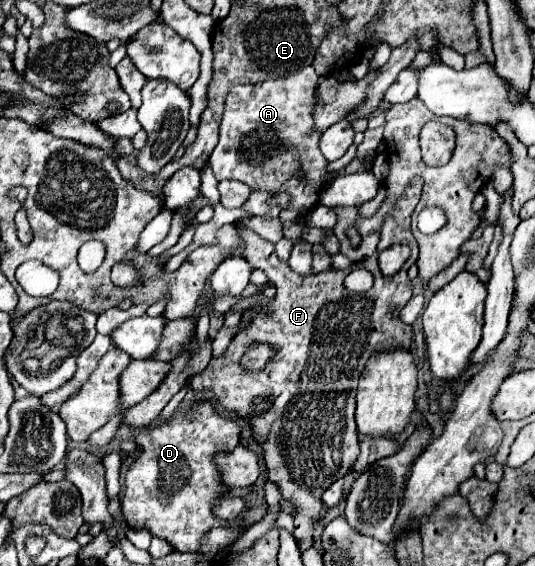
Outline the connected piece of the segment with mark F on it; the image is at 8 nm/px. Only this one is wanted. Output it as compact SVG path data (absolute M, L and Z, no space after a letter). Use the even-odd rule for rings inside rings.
M234 222L238 236L242 238L242 256L246 254L246 260L250 266L260 268L268 280L276 280L278 292L272 300L272 304L262 304L252 310L246 310L244 316L254 316L248 330L234 336L226 348L226 352L220 358L212 358L208 368L202 372L202 382L206 390L210 390L214 396L218 396L218 402L226 410L234 410L238 416L248 418L254 426L256 440L262 444L264 460L268 466L268 478L276 480L280 484L280 492L284 500L292 500L296 504L296 538L300 540L300 550L306 550L312 546L312 530L314 522L324 516L326 506L320 500L320 494L338 478L344 478L348 470L352 468L356 454L358 454L358 430L354 422L354 408L356 408L356 388L358 388L358 376L370 358L372 352L380 350L392 350L392 348L410 348L412 344L412 326L404 324L398 314L406 306L406 302L412 298L412 284L408 277L408 269L416 263L418 258L417 242L410 246L410 258L404 263L400 272L392 278L384 278L378 270L377 255L368 260L362 260L354 266L368 268L373 275L374 284L364 294L352 294L344 288L344 278L350 270L324 270L320 274L312 276L300 276L288 268L286 262L280 262L274 254L274 244L260 238L254 230L246 228L244 224ZM252 342L270 342L276 348L276 356L272 362L260 370L260 372L248 372L240 366L240 356Z

